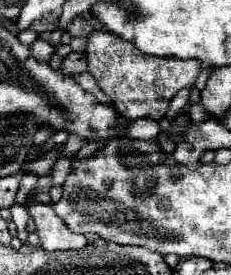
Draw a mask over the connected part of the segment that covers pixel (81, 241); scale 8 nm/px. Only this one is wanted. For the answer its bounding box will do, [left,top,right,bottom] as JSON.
[26,195,86,251]

